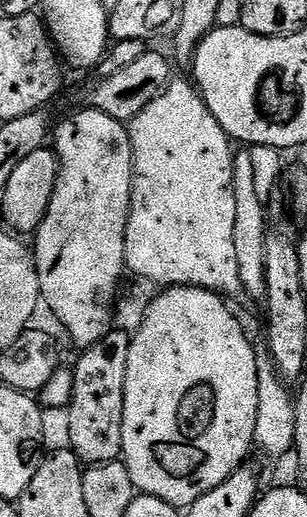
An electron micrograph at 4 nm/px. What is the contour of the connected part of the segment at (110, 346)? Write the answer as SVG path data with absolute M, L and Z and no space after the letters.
M119 328L109 330L102 340L83 351L84 354L77 360L76 366L71 367L74 376L74 396L72 403L66 407L68 414L68 442L73 454L81 463L88 466L97 466L103 462L115 462L123 455L122 420L124 419L124 393L126 392L126 360L130 356L131 337L123 334Z

